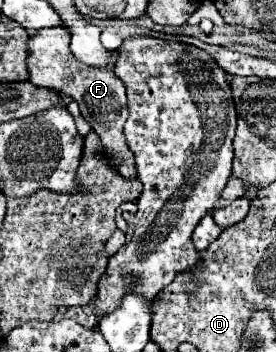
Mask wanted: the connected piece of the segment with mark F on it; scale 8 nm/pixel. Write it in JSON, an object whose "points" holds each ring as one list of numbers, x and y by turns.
{"points":[[54,26,38,30,28,38,28,82,38,88,48,88,58,94,70,96,78,102,84,120,90,124,90,130,100,138,100,152,118,174,126,180,136,178,136,162,124,138,124,122,128,120,128,100,124,82,114,74,118,54,112,52,112,60,106,68,94,68,74,58,70,52,70,32,68,28]]}

